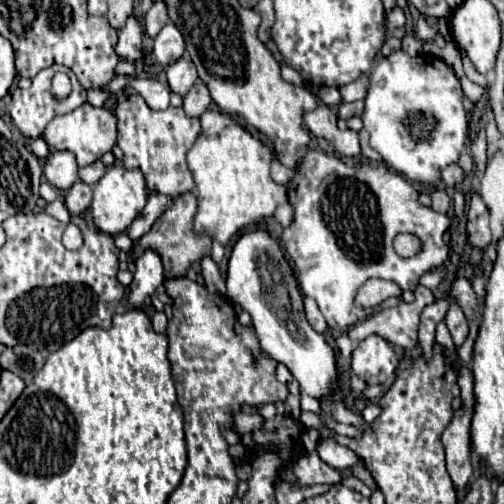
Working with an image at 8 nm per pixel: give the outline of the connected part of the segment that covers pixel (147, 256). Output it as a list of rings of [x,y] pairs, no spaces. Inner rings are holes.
[[[145,250],[143,256],[135,260],[135,278],[129,286],[129,302],[133,308],[149,306],[151,304],[151,294],[163,284],[163,264],[161,256],[153,250]]]

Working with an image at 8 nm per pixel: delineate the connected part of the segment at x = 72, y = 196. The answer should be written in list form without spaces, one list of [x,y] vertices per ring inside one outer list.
[[[77,180],[65,196],[65,206],[71,214],[83,214],[91,206],[91,198],[93,198],[93,188]]]

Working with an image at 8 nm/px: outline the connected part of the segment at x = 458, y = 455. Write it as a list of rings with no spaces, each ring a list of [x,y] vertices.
[[[461,364],[461,376],[457,378],[461,388],[461,408],[455,410],[451,424],[445,428],[441,440],[447,454],[447,472],[455,488],[465,488],[471,474],[471,420],[473,420],[473,372],[469,366]]]

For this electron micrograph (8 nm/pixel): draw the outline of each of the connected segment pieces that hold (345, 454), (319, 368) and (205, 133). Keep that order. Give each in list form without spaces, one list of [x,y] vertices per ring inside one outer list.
[[[333,436],[321,438],[317,442],[317,454],[325,464],[337,470],[349,470],[351,466],[357,464],[357,454],[351,448],[345,448],[343,444],[337,444]]]
[[[263,228],[243,232],[233,244],[227,262],[227,296],[251,314],[261,348],[277,362],[285,364],[301,390],[315,400],[331,398],[333,384],[339,378],[337,358],[325,336],[315,332],[303,312],[303,296],[299,292],[293,270],[279,246],[279,240]]]
[[[219,108],[205,110],[201,114],[201,136],[187,154],[187,164],[195,180],[193,194],[199,200],[195,232],[207,234],[225,246],[243,226],[273,216],[277,204],[287,200],[287,190],[271,180],[271,162],[273,152],[249,134],[237,118]]]

